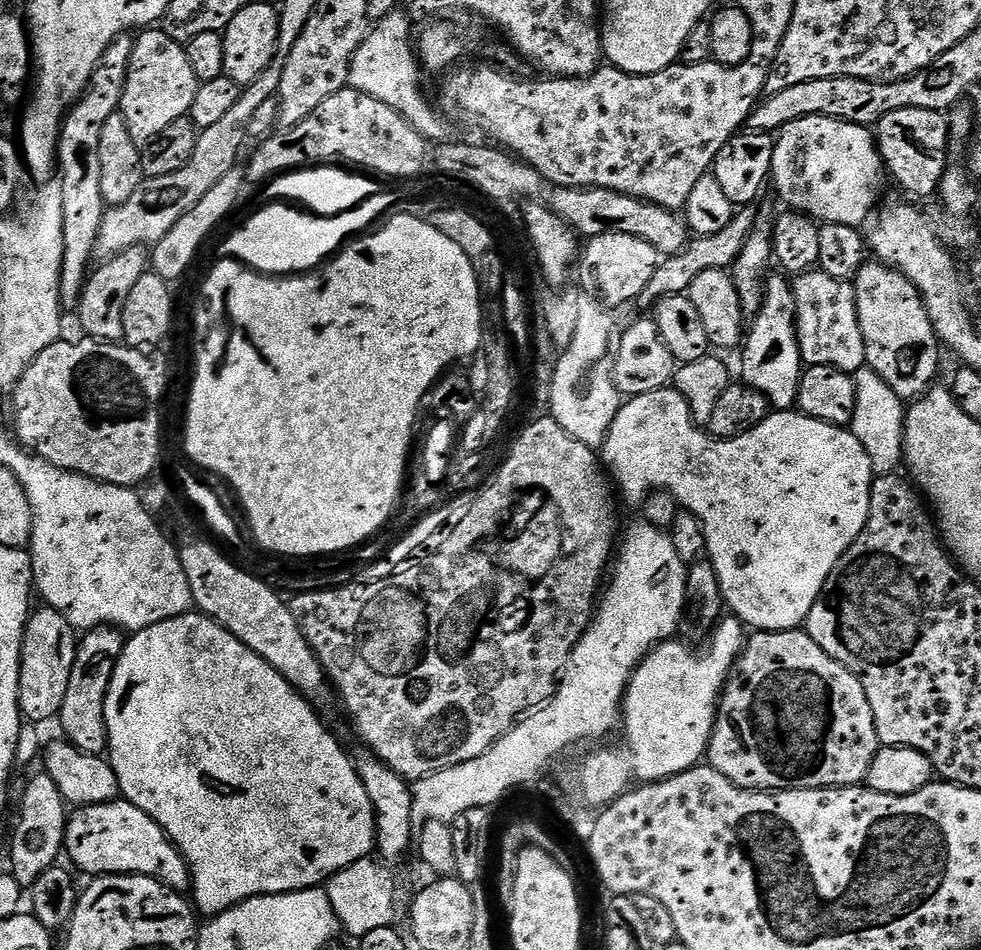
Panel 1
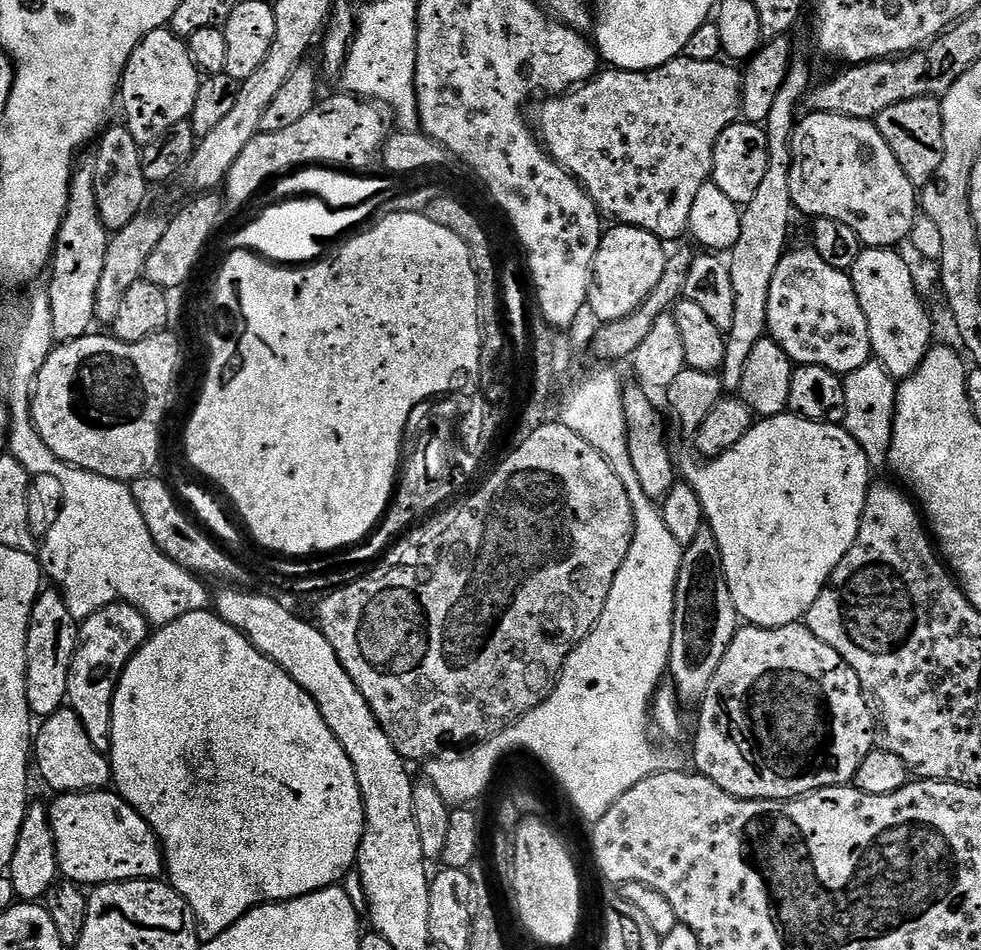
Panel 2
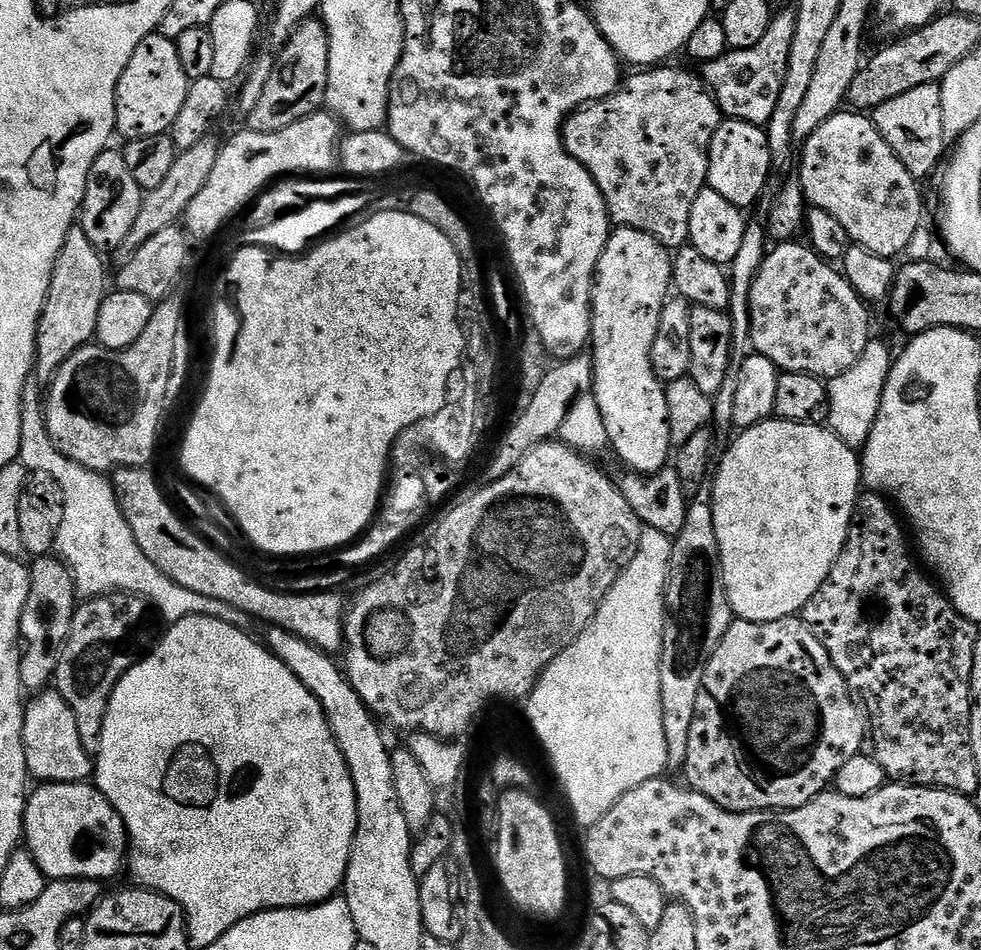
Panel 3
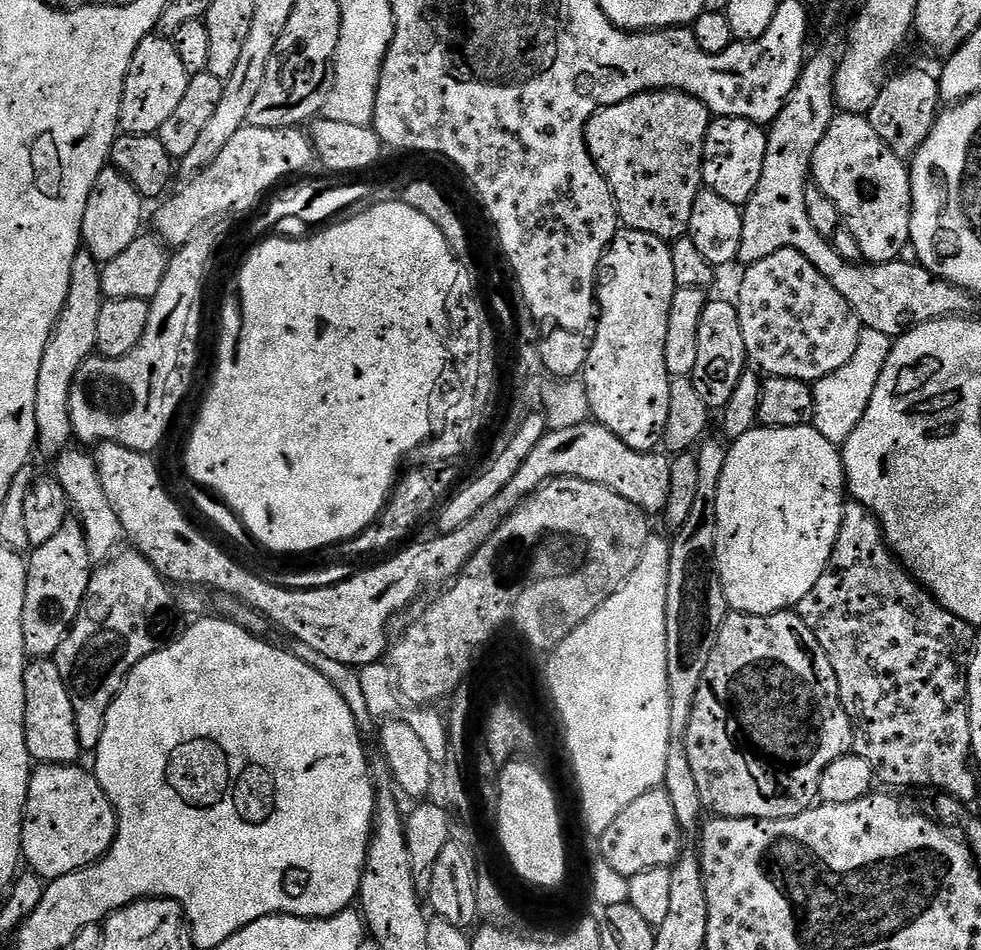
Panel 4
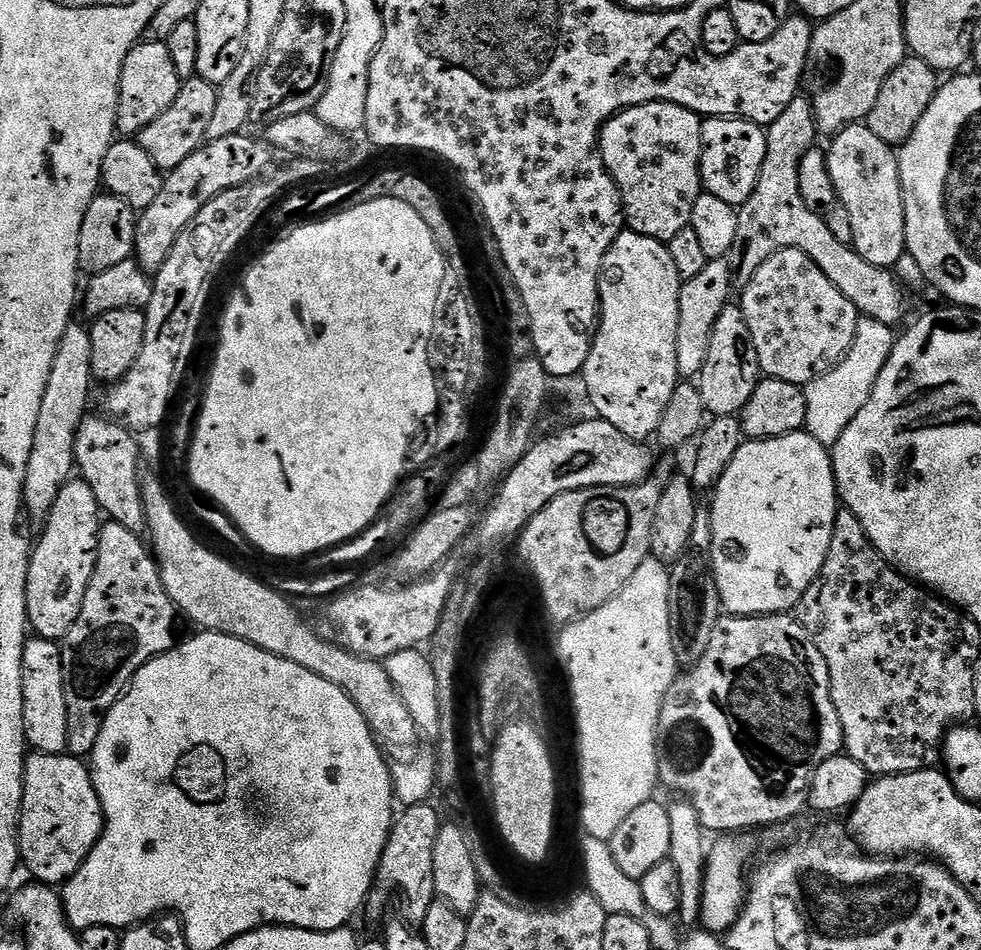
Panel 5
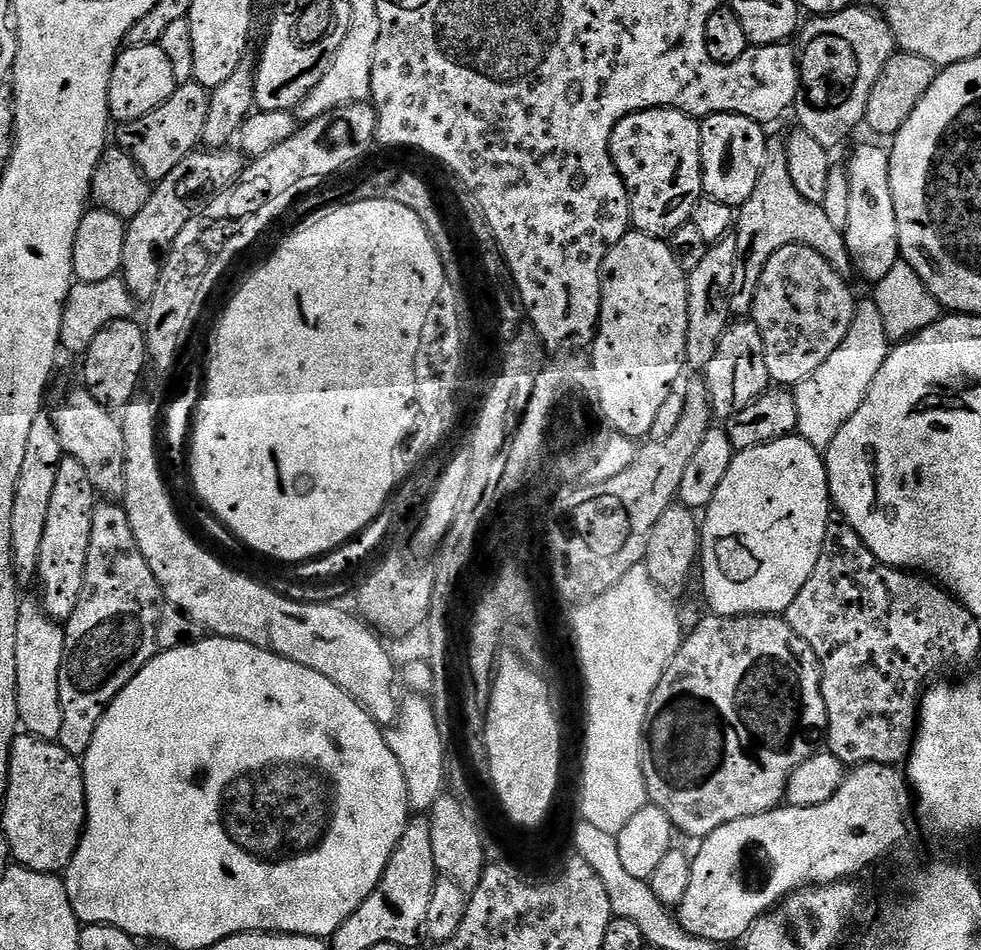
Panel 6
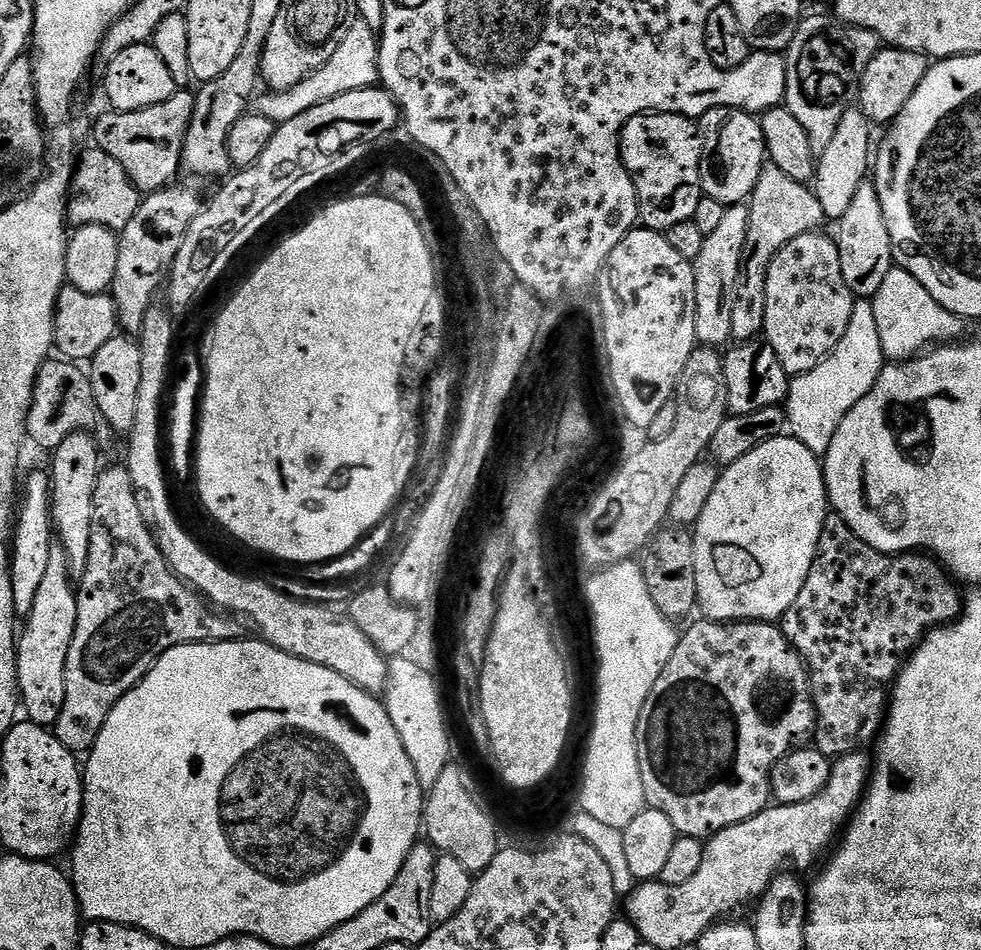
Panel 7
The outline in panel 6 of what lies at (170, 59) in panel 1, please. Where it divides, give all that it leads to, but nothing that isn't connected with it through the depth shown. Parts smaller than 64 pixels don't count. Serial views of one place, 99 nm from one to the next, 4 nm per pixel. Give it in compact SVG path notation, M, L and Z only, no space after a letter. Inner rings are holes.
M134 44L125 47L117 56L114 70L110 74L109 117L120 124L134 122L134 118L146 118L146 114L158 110L158 106L167 102L175 94L177 87L174 70L159 44L150 46Z

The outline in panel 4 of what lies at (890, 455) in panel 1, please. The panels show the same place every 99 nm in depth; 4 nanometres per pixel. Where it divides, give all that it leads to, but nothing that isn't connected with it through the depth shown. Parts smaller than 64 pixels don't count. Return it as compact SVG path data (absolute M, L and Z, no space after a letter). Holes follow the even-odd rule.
M864 328L854 358L850 358L850 362L846 362L842 370L834 370L834 374L812 384L816 402L814 426L818 434L822 434L822 438L826 438L831 444L842 446L850 438L850 434L854 434L858 422L862 422L862 416L870 406L870 400L874 398L874 388L878 386L878 380L886 366L893 343L893 337L878 334L878 330Z

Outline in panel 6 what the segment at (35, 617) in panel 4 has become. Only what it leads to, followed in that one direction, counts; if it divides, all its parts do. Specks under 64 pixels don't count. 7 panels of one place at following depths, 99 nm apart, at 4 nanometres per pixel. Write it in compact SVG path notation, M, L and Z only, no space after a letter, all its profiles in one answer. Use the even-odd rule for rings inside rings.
M65 456L58 470L58 486L50 498L50 514L46 514L46 534L42 534L39 554L38 584L42 586L40 601L48 615L58 622L71 619L81 597L85 581L86 554L90 546L92 515L98 503L96 487L90 482L88 472L72 456Z

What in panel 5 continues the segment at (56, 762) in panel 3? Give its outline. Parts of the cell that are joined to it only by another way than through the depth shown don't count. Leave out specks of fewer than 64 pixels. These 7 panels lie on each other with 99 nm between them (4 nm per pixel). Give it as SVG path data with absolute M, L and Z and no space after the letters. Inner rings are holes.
M33 635L22 650L22 698L24 699L24 739L32 752L65 755L67 746L67 706L63 680L63 654L55 640Z

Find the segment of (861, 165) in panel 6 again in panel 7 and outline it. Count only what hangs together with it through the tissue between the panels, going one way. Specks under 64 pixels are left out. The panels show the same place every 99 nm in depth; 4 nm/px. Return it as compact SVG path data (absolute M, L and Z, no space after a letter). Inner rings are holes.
M865 182L858 186L846 214L838 221L834 239L838 246L838 258L842 258L842 278L850 286L852 295L857 298L871 298L878 294L886 274L894 266L890 230L886 230L886 218L882 214L882 202L878 202L878 190L875 183Z

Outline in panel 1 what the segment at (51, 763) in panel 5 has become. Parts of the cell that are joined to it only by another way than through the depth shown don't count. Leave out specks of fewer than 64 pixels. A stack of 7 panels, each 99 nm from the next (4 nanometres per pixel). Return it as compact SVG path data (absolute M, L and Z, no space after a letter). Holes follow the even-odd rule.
M117 798L106 802L105 804L85 804L77 807L75 811L67 817L67 824L65 826L65 838L63 851L68 852L68 856L81 868L84 872L89 872L89 877L95 878L98 876L149 876L155 880L160 881L162 884L168 885L174 892L181 894L187 893L192 887L192 874L188 867L188 864L184 860L184 856L177 850L175 844L172 843L172 839L164 832L164 827L157 822L154 818L150 818L150 814L146 814L142 810L138 810L138 806L134 806L128 800L123 798Z

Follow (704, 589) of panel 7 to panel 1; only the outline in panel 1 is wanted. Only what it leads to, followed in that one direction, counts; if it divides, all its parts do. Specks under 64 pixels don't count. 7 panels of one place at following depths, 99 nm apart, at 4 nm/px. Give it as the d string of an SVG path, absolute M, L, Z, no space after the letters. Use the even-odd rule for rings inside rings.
M675 386L659 388L650 394L634 396L621 403L617 416L609 428L608 436L604 440L602 464L610 473L619 495L621 497L624 495L630 503L636 506L643 505L648 493L667 490L685 513L699 520L706 538L706 556L718 574L727 611L749 629L761 632L791 632L799 629L807 621L810 610L816 599L820 597L822 586L830 578L838 558L842 558L842 554L846 554L846 550L850 550L850 546L856 541L858 534L862 534L870 514L870 490L874 473L862 442L858 442L858 438L848 428L815 420L799 410L776 410L746 434L729 440L718 440L703 427L697 426L687 415L682 414L680 392Z

